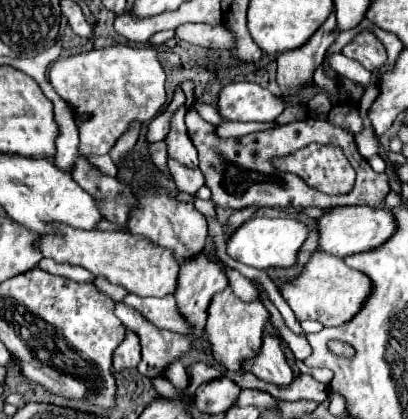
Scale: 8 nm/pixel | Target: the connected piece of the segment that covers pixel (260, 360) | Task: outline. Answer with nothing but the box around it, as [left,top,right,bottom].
[244,337,294,387]

